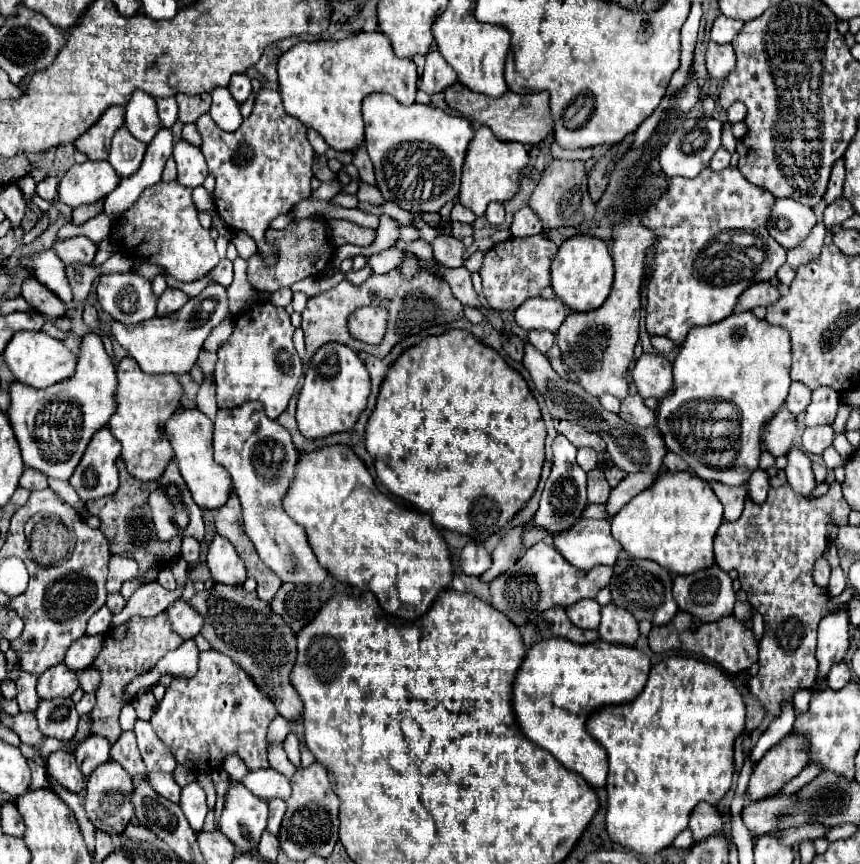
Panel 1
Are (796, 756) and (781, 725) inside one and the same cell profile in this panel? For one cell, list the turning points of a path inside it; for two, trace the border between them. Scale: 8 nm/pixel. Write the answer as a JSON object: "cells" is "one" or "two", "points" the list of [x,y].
{"cells":"two","points":[[755,763],[758,763],[772,746],[778,744],[782,738],[790,735]]}

